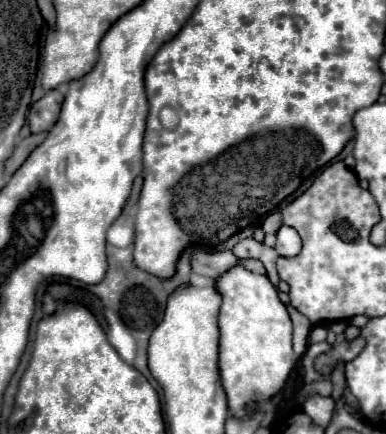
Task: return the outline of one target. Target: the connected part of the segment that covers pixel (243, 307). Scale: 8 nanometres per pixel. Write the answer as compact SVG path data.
M235 265L217 279L217 289L223 295L219 311L221 381L231 415L245 417L245 405L253 401L263 403L273 397L289 377L297 361L291 349L293 327L287 307L279 301L279 291L271 285L267 275Z

